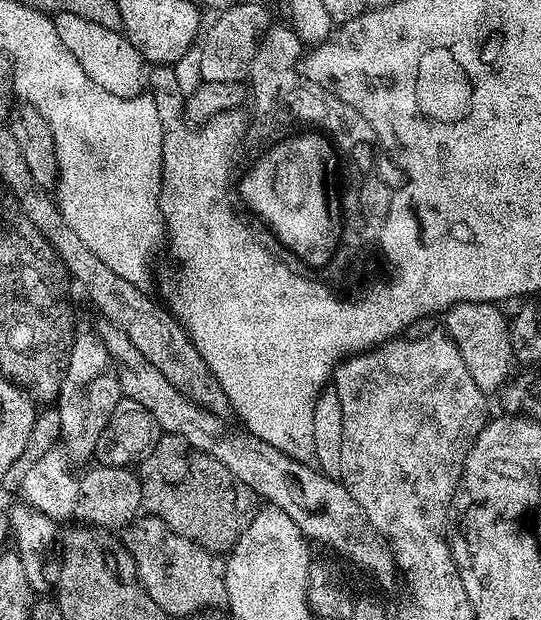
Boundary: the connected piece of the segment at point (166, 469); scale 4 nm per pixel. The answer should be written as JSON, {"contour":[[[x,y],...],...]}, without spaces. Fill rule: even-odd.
{"contour":[[[167,434],[161,435],[158,446],[154,446],[151,454],[145,460],[140,461],[138,475],[140,478],[140,489],[142,490],[143,511],[149,516],[157,516],[159,520],[166,522],[166,526],[170,526],[170,530],[182,534],[182,538],[190,538],[190,542],[198,542],[198,546],[202,546],[207,552],[213,554],[227,554],[231,552],[233,546],[238,542],[238,538],[242,538],[242,534],[248,529],[250,522],[254,522],[254,518],[256,517],[258,507],[256,493],[249,490],[242,482],[238,482],[234,478],[234,474],[230,474],[230,470],[226,470],[226,466],[222,466],[222,462],[218,462],[214,458],[210,458],[210,454],[206,454],[202,450],[190,446],[190,442],[186,442],[186,438],[178,438],[177,436],[169,436]]]}

